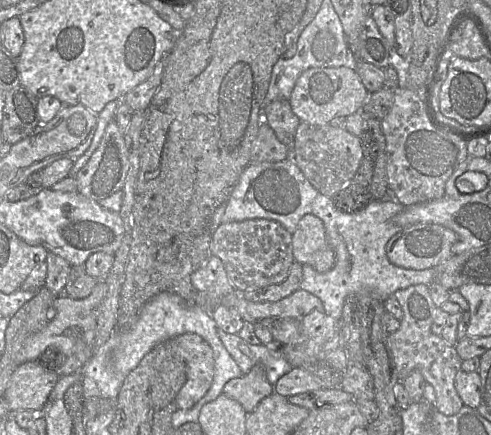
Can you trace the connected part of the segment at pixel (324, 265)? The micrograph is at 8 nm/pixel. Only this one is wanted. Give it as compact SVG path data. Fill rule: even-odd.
M306 214L301 218L293 233L293 255L296 262L309 264L321 273L334 266L336 255L319 217Z

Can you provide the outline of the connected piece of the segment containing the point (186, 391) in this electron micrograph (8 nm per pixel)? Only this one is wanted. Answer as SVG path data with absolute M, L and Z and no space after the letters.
M195 333L183 334L172 340L176 340L178 351L183 357L187 368L187 379L177 395L176 404L178 409L188 410L202 399L211 387L215 374L213 351L210 345Z

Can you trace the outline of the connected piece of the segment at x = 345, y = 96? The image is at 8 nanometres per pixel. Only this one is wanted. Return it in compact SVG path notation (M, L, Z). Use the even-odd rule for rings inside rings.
M353 66L313 67L297 79L290 104L298 118L313 125L327 125L333 118L361 111L369 96Z

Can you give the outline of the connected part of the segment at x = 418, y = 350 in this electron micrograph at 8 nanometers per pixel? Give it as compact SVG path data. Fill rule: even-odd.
M418 284L397 290L393 295L400 304L403 318L397 331L387 336L387 347L397 371L398 381L402 382L414 370L419 370L426 383L435 391L434 409L445 416L455 415L464 403L455 388L455 377L462 370L462 359L454 346L449 345L440 335L431 331L433 314L436 309L428 285Z

